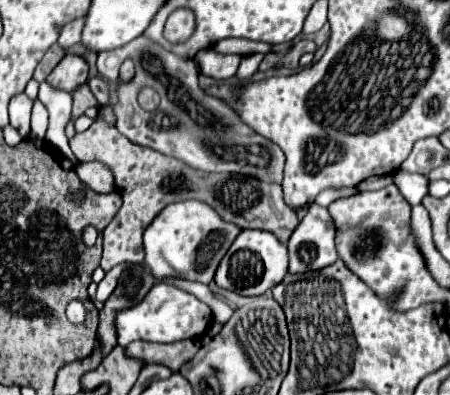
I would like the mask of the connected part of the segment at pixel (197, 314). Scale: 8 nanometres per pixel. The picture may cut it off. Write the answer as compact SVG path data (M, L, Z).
M156 282L154 288L146 294L146 298L140 304L136 304L116 316L118 344L128 346L138 340L162 342L162 344L180 342L180 340L200 340L202 336L206 336L212 322L214 322L214 316L212 316L212 310L208 304L204 304L194 294L188 294L176 286Z

